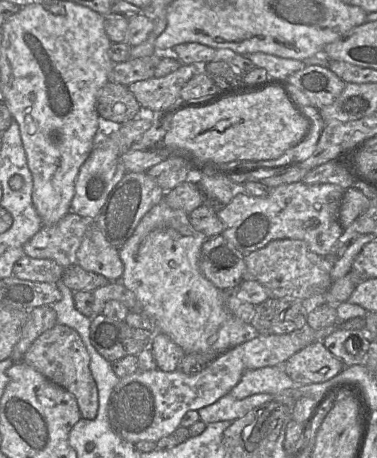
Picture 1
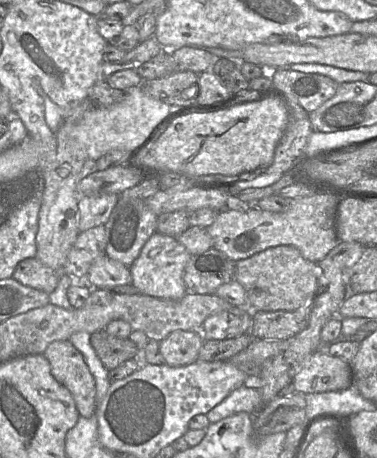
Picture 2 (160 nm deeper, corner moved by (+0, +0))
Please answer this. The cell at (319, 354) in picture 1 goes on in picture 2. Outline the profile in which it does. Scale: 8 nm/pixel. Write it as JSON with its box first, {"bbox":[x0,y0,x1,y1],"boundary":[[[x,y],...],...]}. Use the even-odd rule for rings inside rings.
{"bbox":[292,349,353,393],"boundary":[[[319,349],[311,354],[292,381],[292,389],[297,393],[320,393],[339,391],[353,384],[351,363],[334,357],[327,349]]]}

